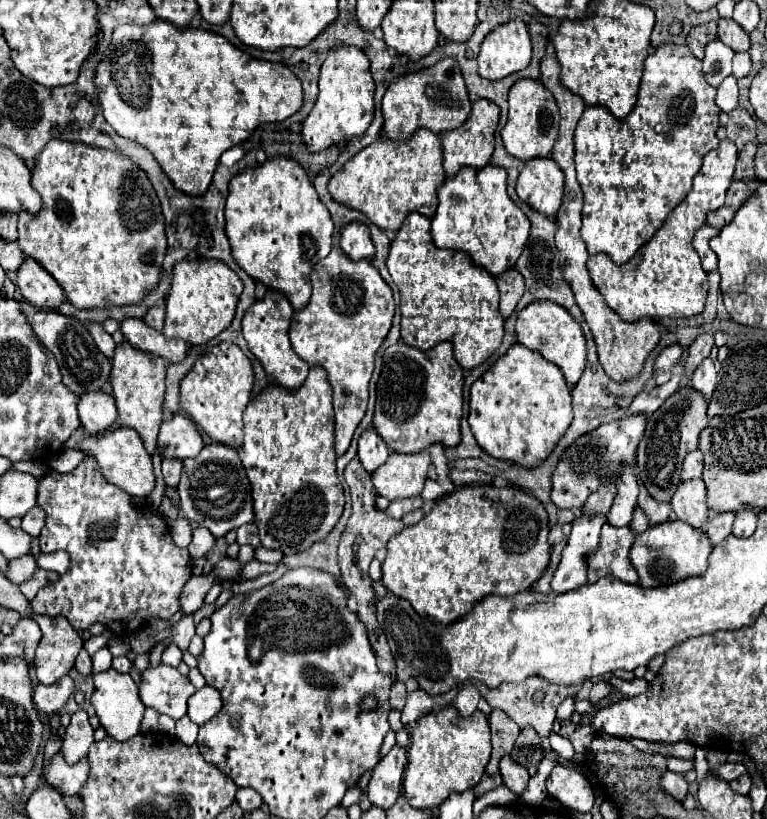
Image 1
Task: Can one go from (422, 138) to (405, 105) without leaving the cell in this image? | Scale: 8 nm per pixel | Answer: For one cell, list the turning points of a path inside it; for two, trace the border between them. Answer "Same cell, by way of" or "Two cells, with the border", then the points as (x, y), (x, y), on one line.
Two cells, with the border (383, 135), (393, 139), (393, 141), (402, 141), (409, 139), (417, 129), (430, 129), (435, 133)

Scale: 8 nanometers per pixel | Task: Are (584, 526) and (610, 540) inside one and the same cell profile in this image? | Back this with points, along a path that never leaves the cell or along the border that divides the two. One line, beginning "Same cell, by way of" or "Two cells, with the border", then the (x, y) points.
Two cells, with the border (588, 584), (588, 558), (593, 553), (595, 553), (595, 551), (597, 551), (597, 549), (599, 548), (601, 529), (606, 522)

